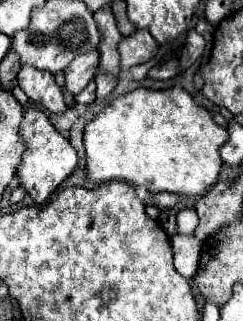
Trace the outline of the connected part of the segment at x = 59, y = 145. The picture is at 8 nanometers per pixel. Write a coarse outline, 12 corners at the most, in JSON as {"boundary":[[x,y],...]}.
{"boundary":[[42,110],[20,122],[20,184],[36,204],[74,172],[74,146]]}

